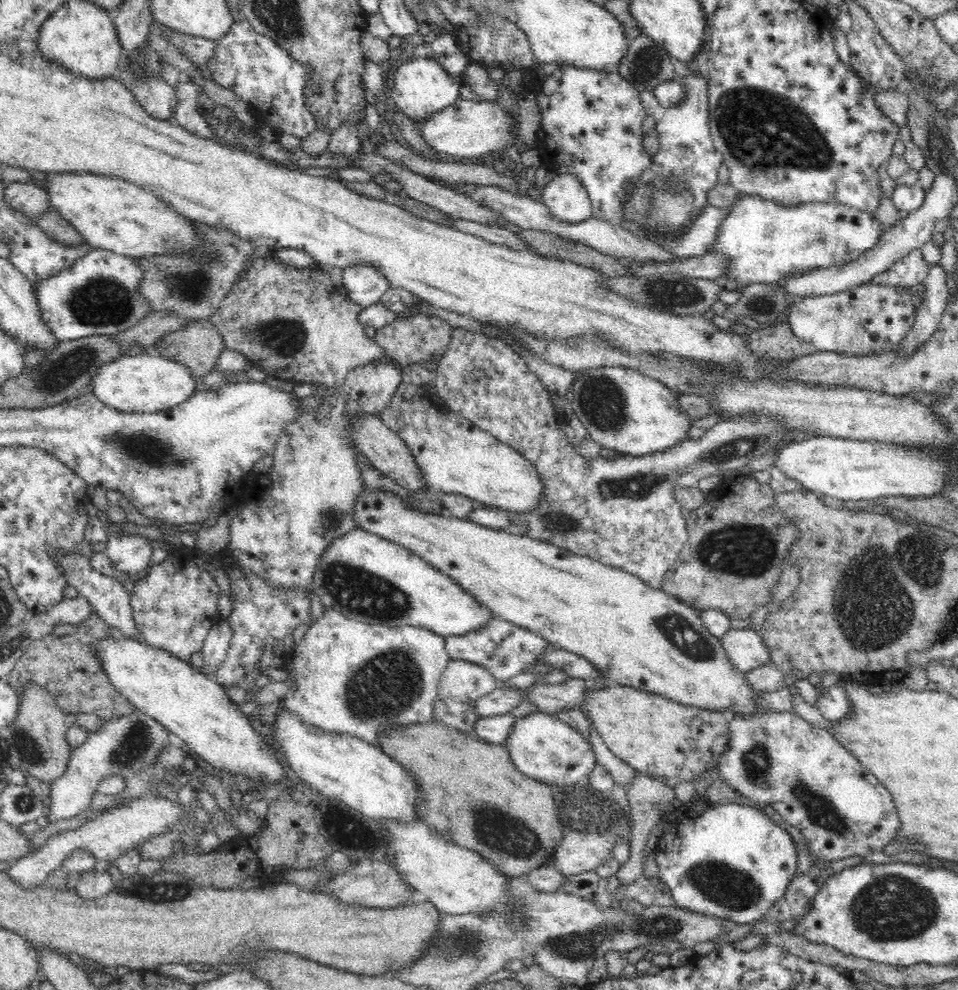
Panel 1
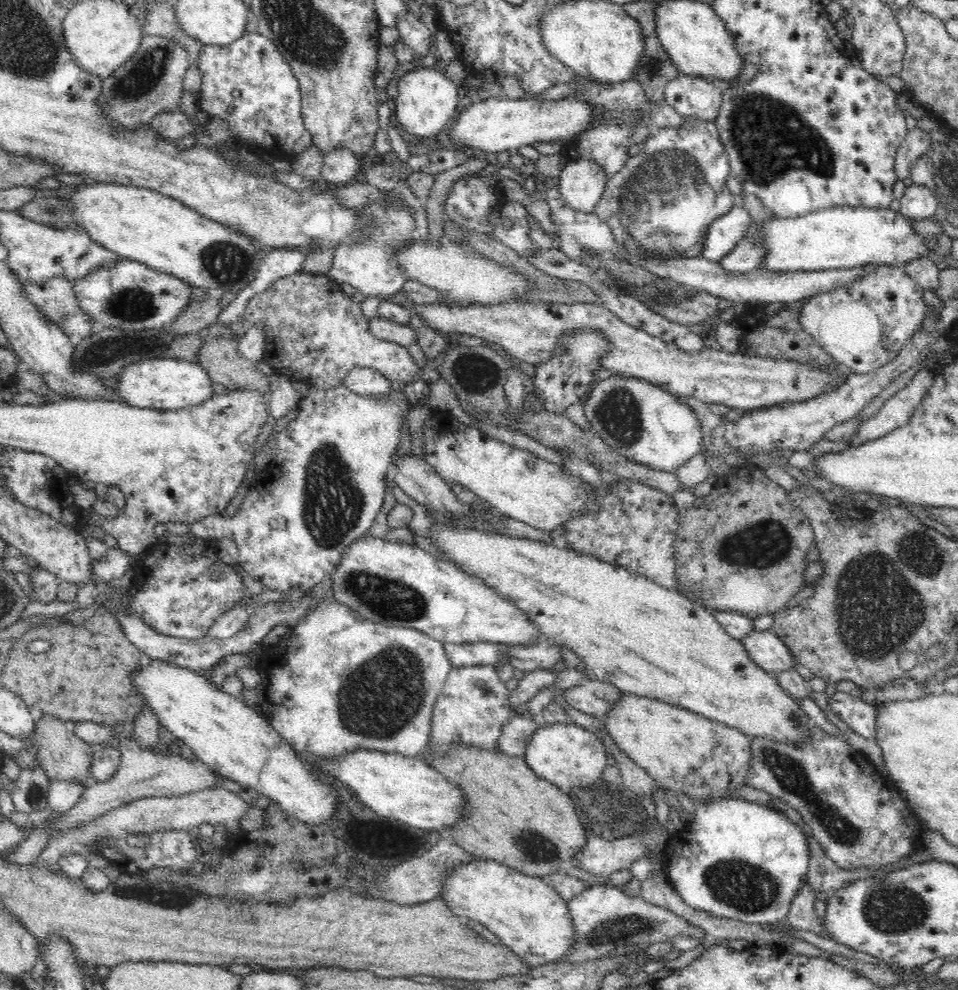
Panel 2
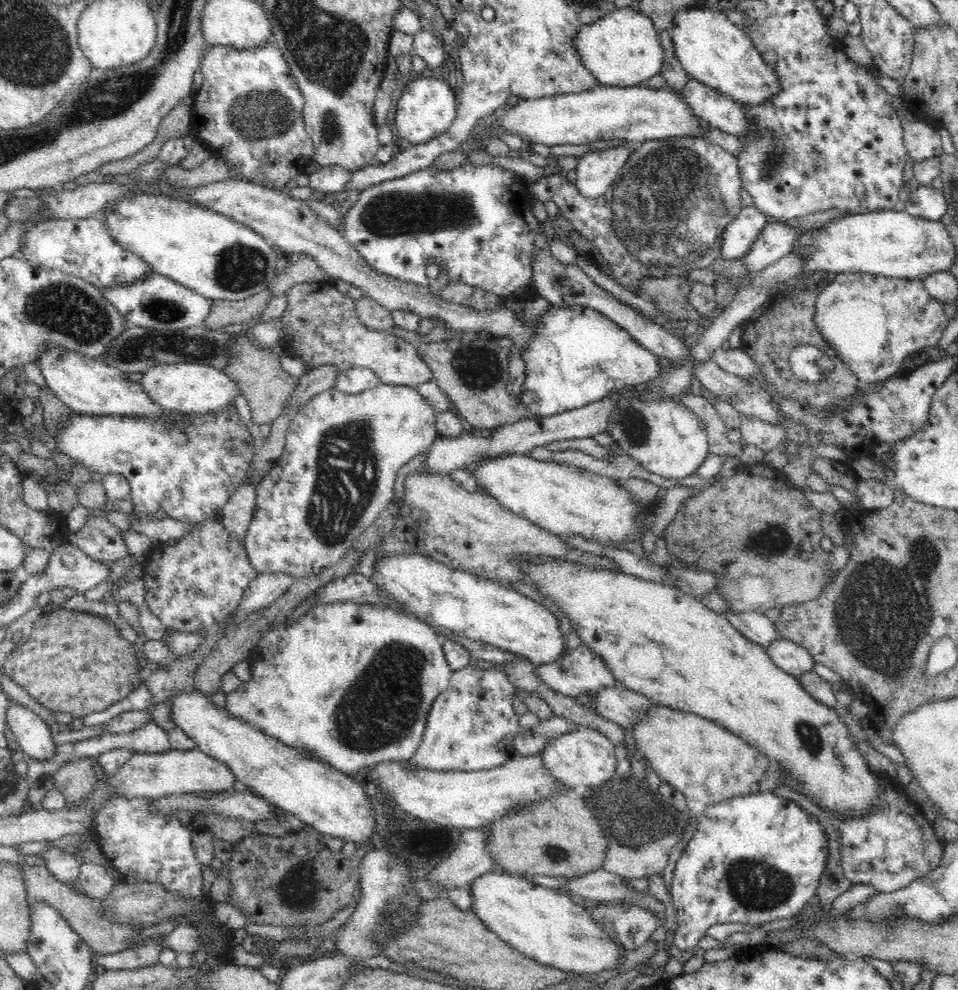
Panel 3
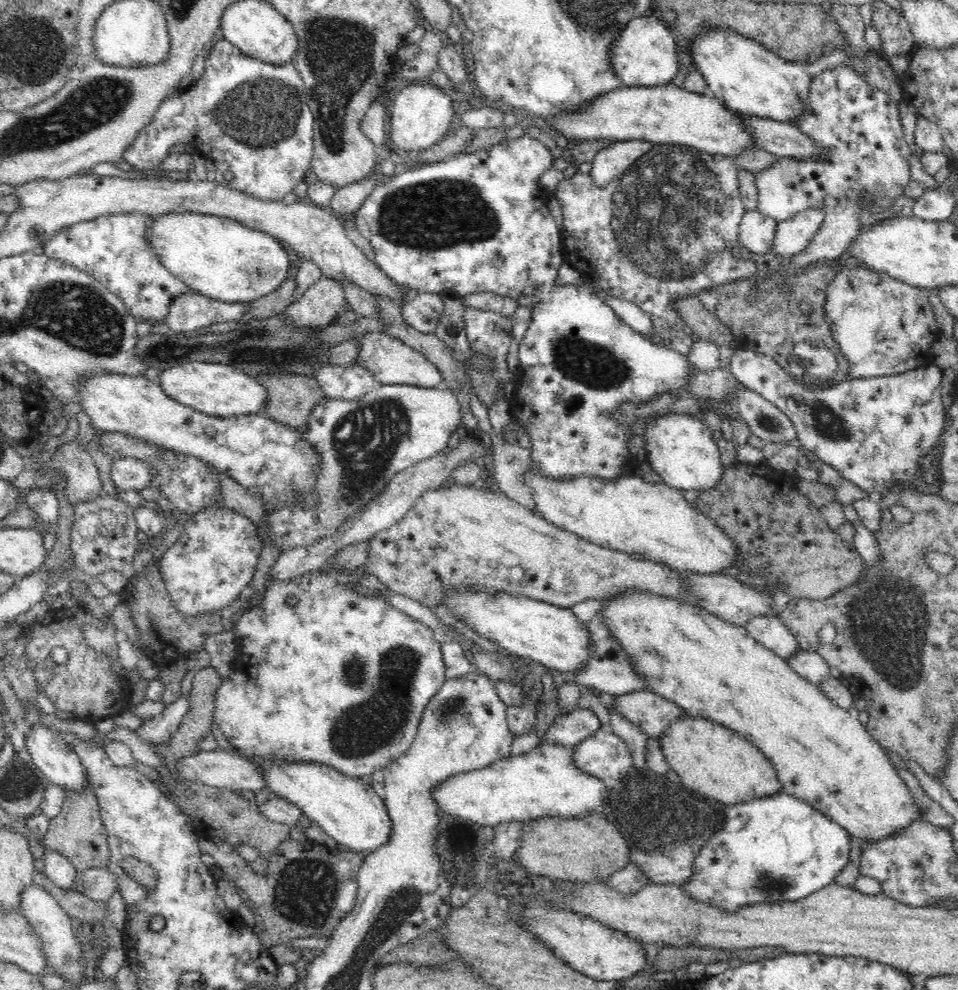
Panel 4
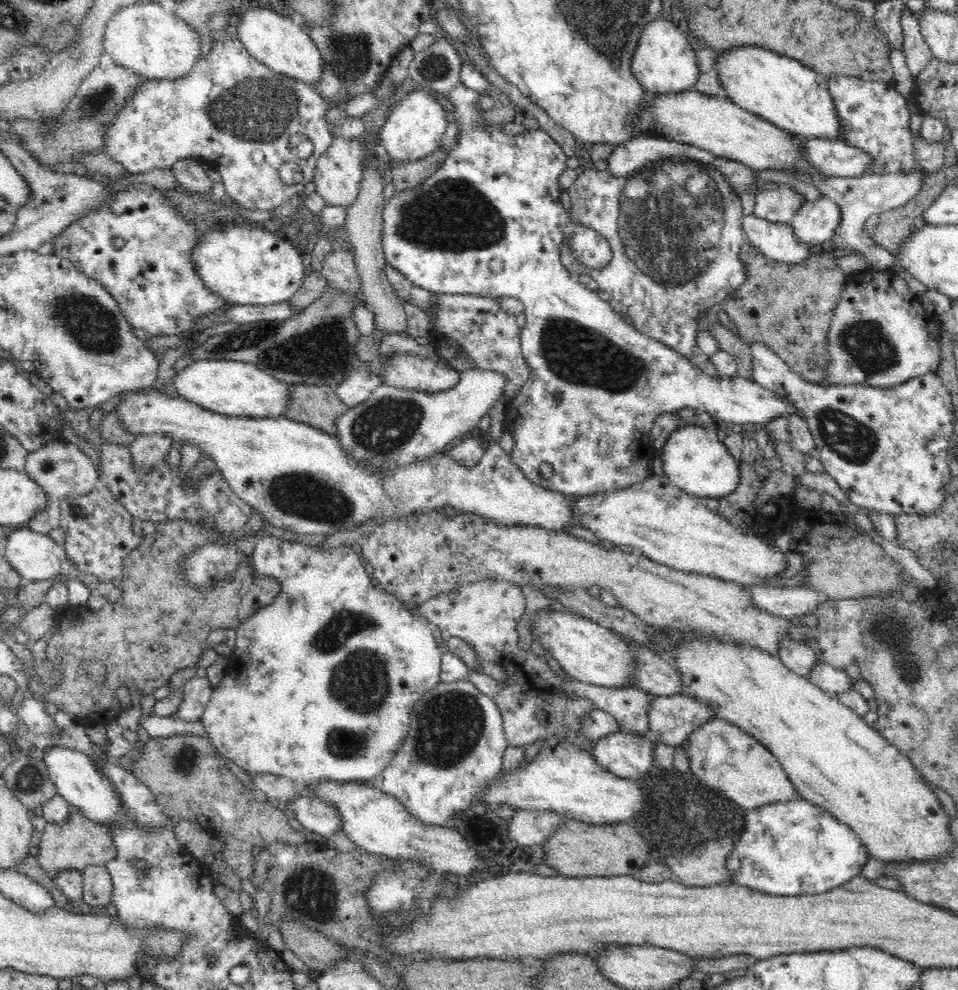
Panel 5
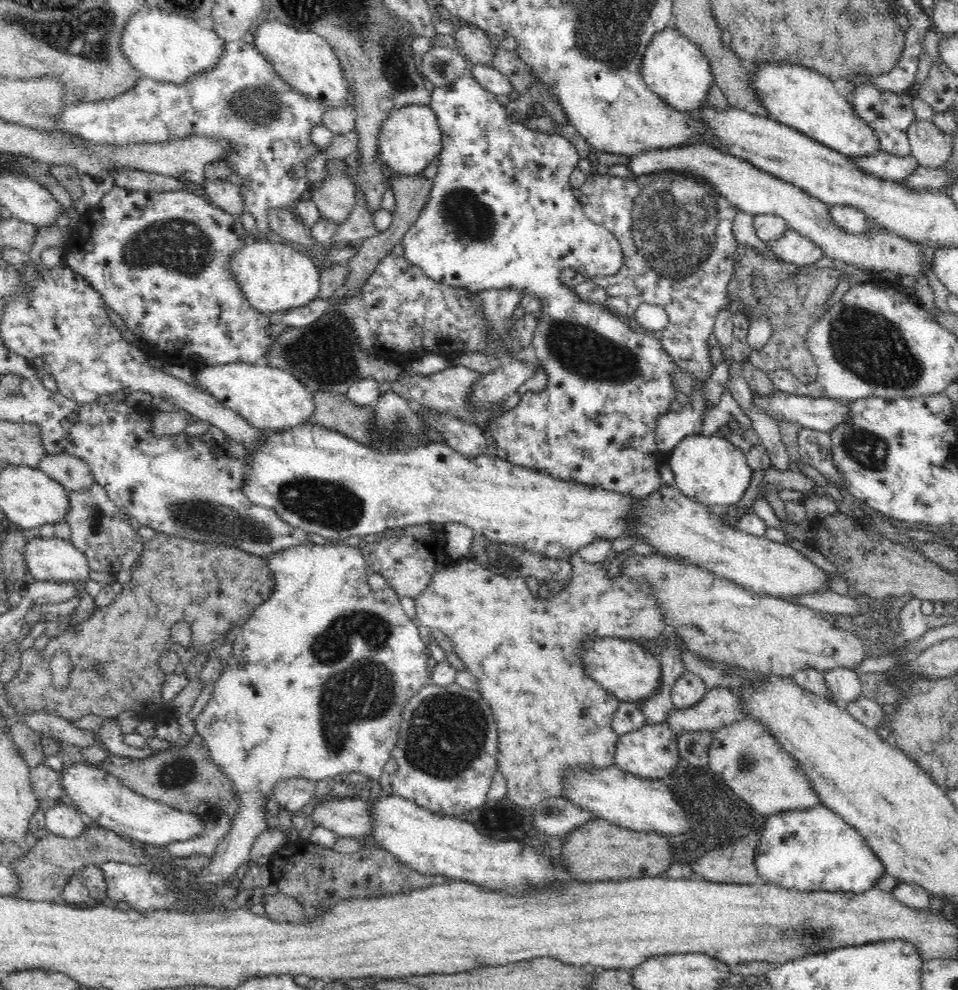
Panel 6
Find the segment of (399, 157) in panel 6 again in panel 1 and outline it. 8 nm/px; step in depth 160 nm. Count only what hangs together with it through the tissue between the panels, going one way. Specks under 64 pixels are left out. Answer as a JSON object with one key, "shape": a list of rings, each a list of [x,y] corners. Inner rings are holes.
{"shape":[[[416,57],[397,68],[390,90],[397,109],[413,122],[419,123],[433,115],[433,112],[438,112],[462,98],[465,88],[462,82],[456,81],[445,71],[439,63],[439,57]]]}

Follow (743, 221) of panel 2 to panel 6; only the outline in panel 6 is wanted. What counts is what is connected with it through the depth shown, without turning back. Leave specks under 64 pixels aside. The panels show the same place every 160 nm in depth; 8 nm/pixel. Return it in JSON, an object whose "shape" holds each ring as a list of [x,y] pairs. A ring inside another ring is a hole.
{"shape":[[[788,227],[776,240],[767,242],[767,247],[784,262],[798,267],[812,266],[824,255],[823,250],[812,240]]]}

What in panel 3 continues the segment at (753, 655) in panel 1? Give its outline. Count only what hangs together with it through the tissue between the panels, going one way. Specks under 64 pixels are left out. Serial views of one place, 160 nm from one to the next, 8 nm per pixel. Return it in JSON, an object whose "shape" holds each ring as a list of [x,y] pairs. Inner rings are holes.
{"shape":[[[784,637],[774,639],[772,643],[767,644],[766,649],[770,659],[786,674],[797,677],[814,668],[815,662],[810,653],[799,644]]]}

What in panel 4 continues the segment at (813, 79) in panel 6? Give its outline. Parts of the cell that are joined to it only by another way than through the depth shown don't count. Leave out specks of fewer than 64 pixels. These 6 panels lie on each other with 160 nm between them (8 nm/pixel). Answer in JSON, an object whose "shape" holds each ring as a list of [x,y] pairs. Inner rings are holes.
{"shape":[[[724,28],[700,32],[697,40],[688,45],[688,52],[695,68],[702,73],[707,87],[727,108],[744,115],[792,124],[797,124],[797,118],[805,111],[814,75],[838,66],[864,67],[862,59],[850,57],[842,49],[823,54],[811,64],[786,61],[758,42]]]}

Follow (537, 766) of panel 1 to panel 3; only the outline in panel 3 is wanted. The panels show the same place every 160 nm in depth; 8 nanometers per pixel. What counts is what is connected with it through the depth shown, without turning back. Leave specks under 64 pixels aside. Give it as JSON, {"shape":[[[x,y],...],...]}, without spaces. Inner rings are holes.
{"shape":[[[578,726],[549,740],[539,755],[542,757],[542,764],[549,774],[557,778],[557,782],[574,789],[580,784],[588,787],[598,786],[614,776],[616,770],[614,748],[610,739],[601,732],[590,727]]]}

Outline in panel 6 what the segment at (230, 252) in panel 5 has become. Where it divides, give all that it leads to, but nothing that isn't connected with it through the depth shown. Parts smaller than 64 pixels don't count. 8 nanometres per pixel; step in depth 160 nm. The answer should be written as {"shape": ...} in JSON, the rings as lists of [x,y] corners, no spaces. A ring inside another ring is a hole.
{"shape":[[[257,239],[236,249],[231,256],[230,272],[237,279],[252,308],[271,313],[287,311],[317,298],[320,290],[320,273],[316,261],[295,245]]]}

